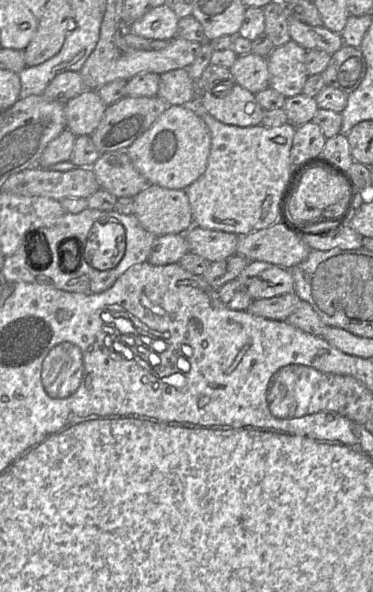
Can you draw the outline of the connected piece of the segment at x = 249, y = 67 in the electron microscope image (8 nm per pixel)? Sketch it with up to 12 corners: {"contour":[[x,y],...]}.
{"contour":[[238,56],[235,84],[256,94],[269,87],[267,58]]}

